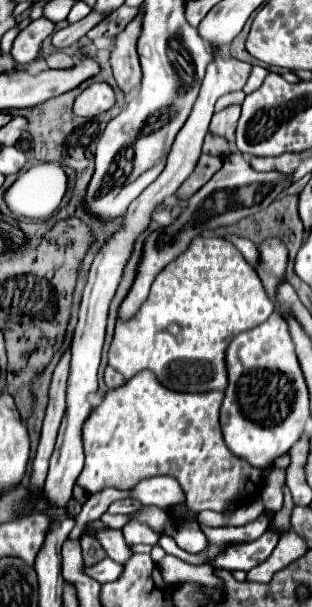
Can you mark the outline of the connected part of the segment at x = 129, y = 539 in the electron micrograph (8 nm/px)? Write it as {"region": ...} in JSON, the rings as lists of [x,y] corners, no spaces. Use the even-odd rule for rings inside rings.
{"region":[[[130,521],[122,527],[122,533],[124,533],[124,539],[128,545],[136,545],[136,543],[148,543],[148,545],[154,545],[158,541],[158,535],[148,527],[148,525],[142,525],[138,521]]]}

